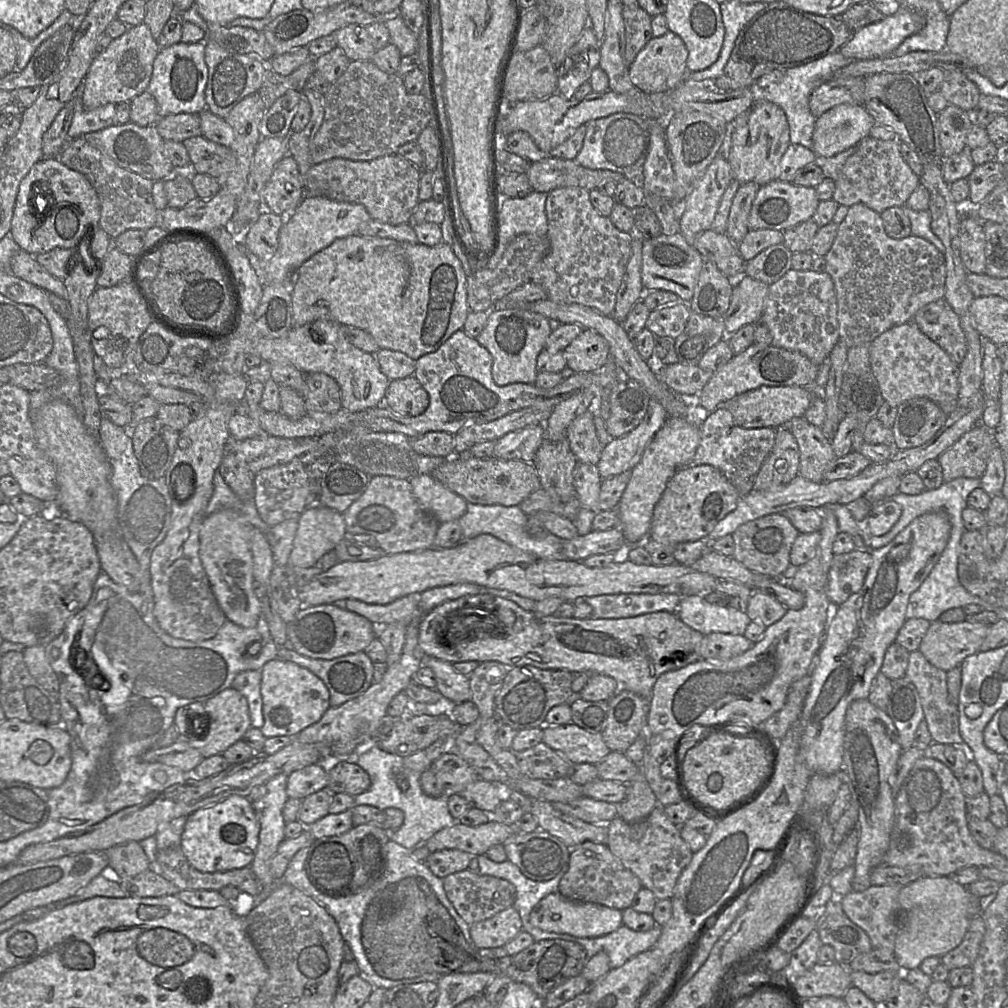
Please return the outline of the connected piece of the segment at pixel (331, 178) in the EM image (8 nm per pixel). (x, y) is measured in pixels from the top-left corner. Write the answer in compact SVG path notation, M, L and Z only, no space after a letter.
M385 155L371 161L332 158L312 165L306 175L306 195L322 196L334 201L363 205L371 219L390 224L409 223L419 200L422 170L396 155Z

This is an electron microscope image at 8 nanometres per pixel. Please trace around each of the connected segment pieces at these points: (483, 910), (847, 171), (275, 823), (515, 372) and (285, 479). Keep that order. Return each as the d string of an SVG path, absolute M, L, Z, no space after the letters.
M468 869L443 878L443 888L457 913L469 925L494 916L511 907L515 901L513 884L498 877L475 874Z
M869 135L864 138L841 169L835 181L832 199L838 205L847 207L861 203L879 214L888 208L905 205L909 196L920 184L920 177L904 161L899 150L899 142L899 140L880 140Z
M279 774L264 785L255 788L249 800L260 823L259 843L250 868L265 887L274 882L269 860L279 844L285 839L283 807L288 799L287 774Z
M510 308L489 311L487 323L475 339L492 356L492 378L498 386L512 383L534 384L538 374L536 360L545 348L551 332L549 321L542 314Z
M295 458L287 464L263 469L255 475L253 501L260 518L272 527L285 520L298 518L307 507L315 504L316 484L311 482L308 468Z

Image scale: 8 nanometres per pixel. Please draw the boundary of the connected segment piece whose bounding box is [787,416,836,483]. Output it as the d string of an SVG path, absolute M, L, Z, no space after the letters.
M804 416L793 418L787 427L799 447L798 475L814 483L824 482L824 470L836 458L832 440L827 439L821 428L809 423Z

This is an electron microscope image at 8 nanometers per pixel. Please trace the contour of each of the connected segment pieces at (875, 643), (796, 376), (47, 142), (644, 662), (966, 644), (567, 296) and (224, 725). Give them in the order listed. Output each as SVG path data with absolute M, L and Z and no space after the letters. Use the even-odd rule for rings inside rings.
M925 513L915 518L890 543L872 551L872 563L862 588L845 602L835 606L827 624L824 638L815 655L811 684L800 714L801 738L798 760L811 773L834 774L842 769L844 721L847 708L858 699L866 699L879 673L885 652L896 639L904 624L909 596L919 588L945 549L951 524L943 513Z
M753 343L714 372L708 383L694 398L694 403L702 412L710 413L720 406L725 406L736 396L763 385L809 387L815 383L818 370L819 366L798 351Z
M79 93L76 94L56 115L50 127L43 135L43 158L58 158L63 147L68 141L68 129L79 101Z
M409 594L387 604L369 604L356 599L347 599L343 602L343 608L365 617L375 626L402 624L408 627L414 619L421 618L418 640L425 657L433 657L451 664L467 661L479 663L496 661L507 668L530 665L539 669L567 670L571 673L586 671L610 676L617 681L620 689L632 691L645 698L651 698L653 685L660 675L701 659L700 645L704 637L702 633L684 624L675 613L660 611L620 619L560 618L553 615L538 617L532 611L524 610L511 600L491 594L468 595L446 601L423 616L420 608L420 594ZM463 607L482 608L488 614L487 617L492 625L489 625L488 632L477 633L475 631L472 637L461 640L454 646L452 642L443 638L442 643L448 647L442 647L436 642L436 629L449 622L448 617L453 616L451 613Z
M966 620L931 622L918 650L933 666L947 672L980 650L990 625Z
M577 186L547 193L545 212L550 251L533 269L530 282L540 285L547 299L555 303L579 304L612 316L634 232L620 231L609 217L600 215L590 201L589 191Z
M232 687L226 688L205 701L204 709L204 716L199 724L199 729L202 727L203 733L199 733L199 729L197 729L197 732L192 734L194 739L186 739L190 746L200 752L203 758L222 754L232 744L241 740L243 734L251 727L248 701ZM206 732L209 734L205 734Z

